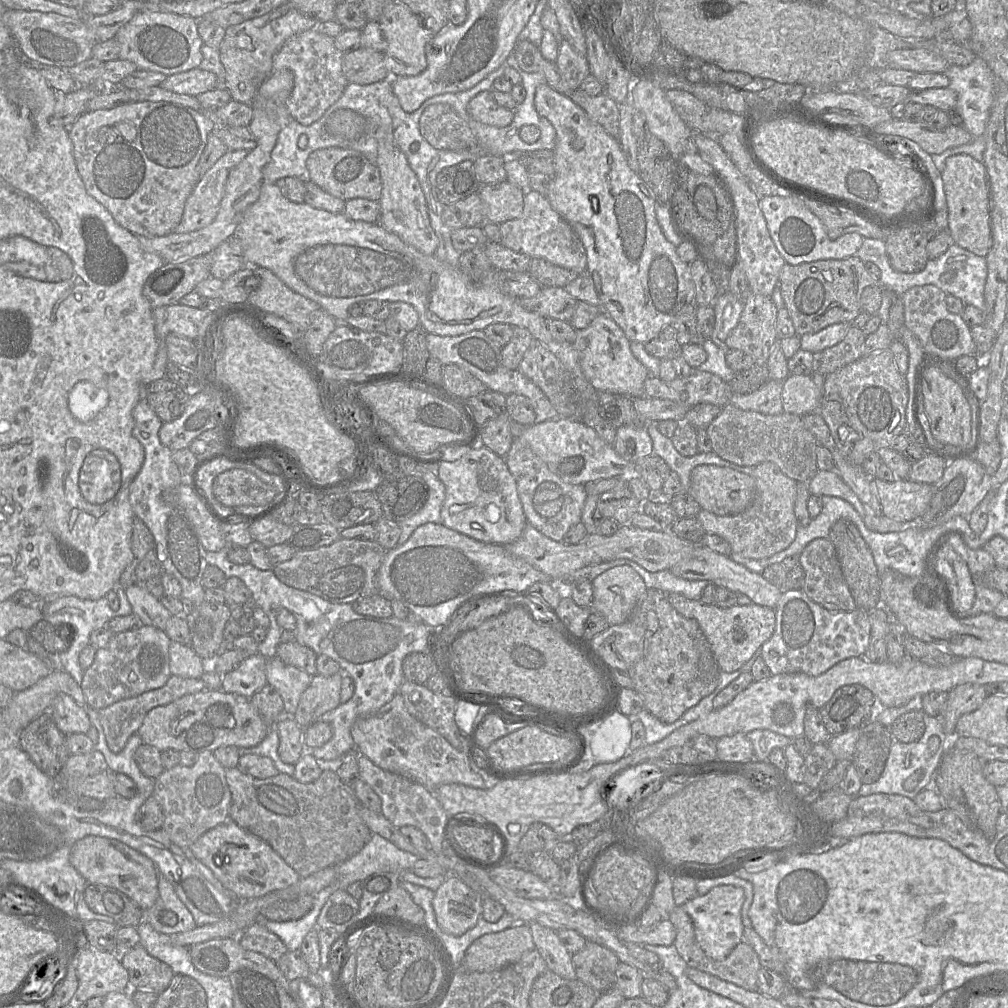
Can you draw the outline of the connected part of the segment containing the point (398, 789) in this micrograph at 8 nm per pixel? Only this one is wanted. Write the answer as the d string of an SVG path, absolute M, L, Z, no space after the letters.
M358 755L359 778L365 781L379 796L381 800L382 814L395 827L413 826L422 831L435 853L443 853L443 828L448 818L448 813L433 791L429 791L423 785L406 778L381 769L370 759L363 755Z

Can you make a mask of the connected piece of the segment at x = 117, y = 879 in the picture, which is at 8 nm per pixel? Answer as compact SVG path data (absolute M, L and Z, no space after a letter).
M86 836L73 844L69 860L88 884L117 889L142 910L151 908L158 898L158 869L154 862L118 840Z

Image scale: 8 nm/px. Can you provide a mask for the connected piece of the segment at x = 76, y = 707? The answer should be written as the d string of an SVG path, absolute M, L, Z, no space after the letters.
M58 694L52 701L49 712L58 729L65 735L86 734L91 727L85 705L78 704L67 694Z

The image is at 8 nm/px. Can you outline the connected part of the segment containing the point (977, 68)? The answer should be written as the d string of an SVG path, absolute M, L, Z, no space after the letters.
M977 56L969 65L949 65L943 73L949 79L948 87L957 93L957 103L954 109L962 117L962 126L972 135L972 140L967 144L946 149L941 154L931 154L931 159L940 173L944 170L946 159L952 155L967 154L983 162L983 154L986 147L984 130L995 97L997 85L997 78L987 62Z

